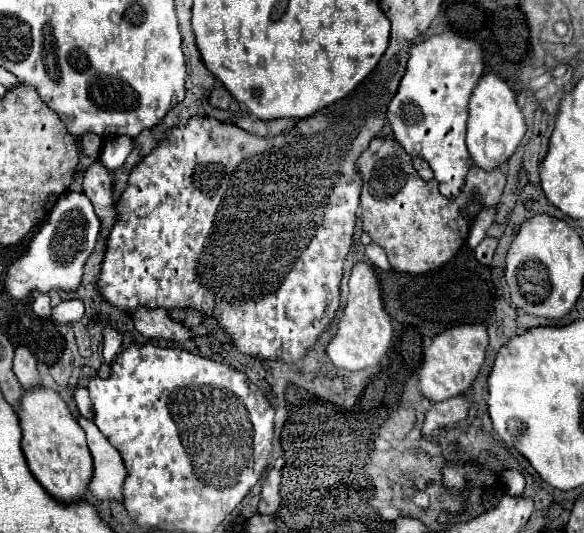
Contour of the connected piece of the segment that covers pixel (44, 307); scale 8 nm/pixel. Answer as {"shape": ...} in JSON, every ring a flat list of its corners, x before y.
{"shape":[[36,292,34,294,34,300,32,300,32,308,34,312,40,316,40,318,48,318,50,316,50,296,46,292]]}

